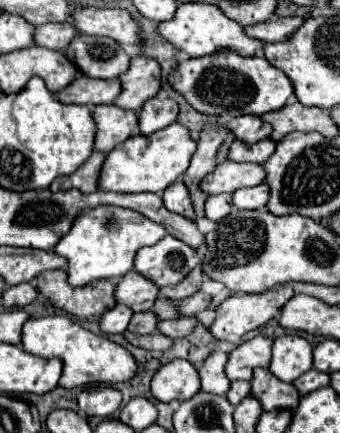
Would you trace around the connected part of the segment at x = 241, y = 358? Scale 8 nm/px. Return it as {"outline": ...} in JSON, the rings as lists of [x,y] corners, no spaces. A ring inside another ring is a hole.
{"outline":[[[255,337],[251,341],[245,341],[237,349],[229,353],[229,361],[225,365],[225,373],[229,381],[245,379],[249,381],[253,377],[255,367],[267,367],[269,365],[269,353],[271,353],[273,339],[269,337]]]}

